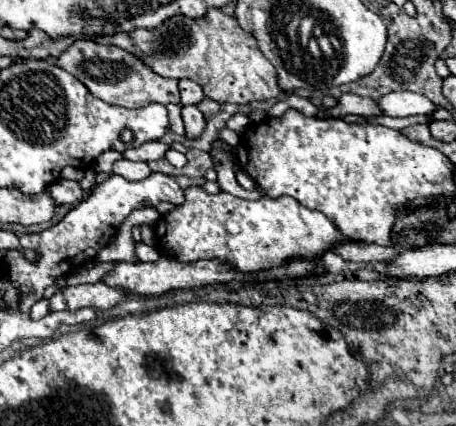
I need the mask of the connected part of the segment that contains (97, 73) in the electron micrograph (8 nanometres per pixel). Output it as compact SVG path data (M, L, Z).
M75 41L61 57L57 59L59 67L65 67L71 75L75 75L97 99L109 103L109 105L121 105L129 109L137 109L149 103L179 103L179 91L177 91L177 79L165 79L157 73L149 71L141 59L135 55L129 55L127 51L121 51L119 47L107 47L97 45L93 41Z

